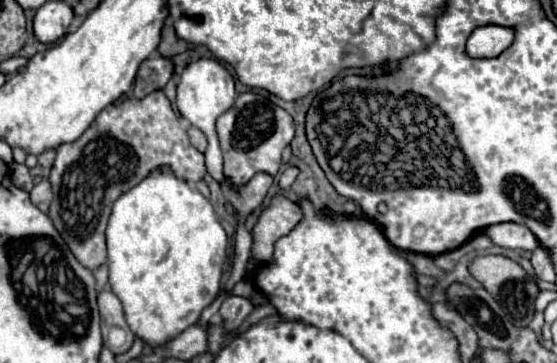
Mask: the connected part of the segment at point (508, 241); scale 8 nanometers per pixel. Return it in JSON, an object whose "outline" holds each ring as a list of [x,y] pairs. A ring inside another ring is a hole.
{"outline":[[[501,222],[495,226],[489,226],[487,236],[493,240],[493,244],[503,248],[517,248],[517,250],[529,250],[533,252],[539,246],[539,240],[527,226],[519,226],[517,222]]]}

